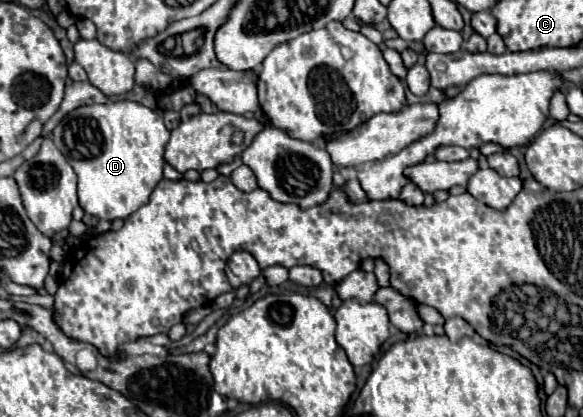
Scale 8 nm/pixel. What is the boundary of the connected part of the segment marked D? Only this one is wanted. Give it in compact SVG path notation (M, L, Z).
M120 100L120 102L108 102L108 104L90 104L80 106L72 110L64 120L52 130L52 142L56 148L64 154L68 164L74 168L78 176L78 198L84 212L104 218L104 220L124 220L132 212L136 212L140 206L148 204L148 198L156 184L162 180L162 168L164 168L164 146L168 142L168 128L164 126L162 118L132 100Z

